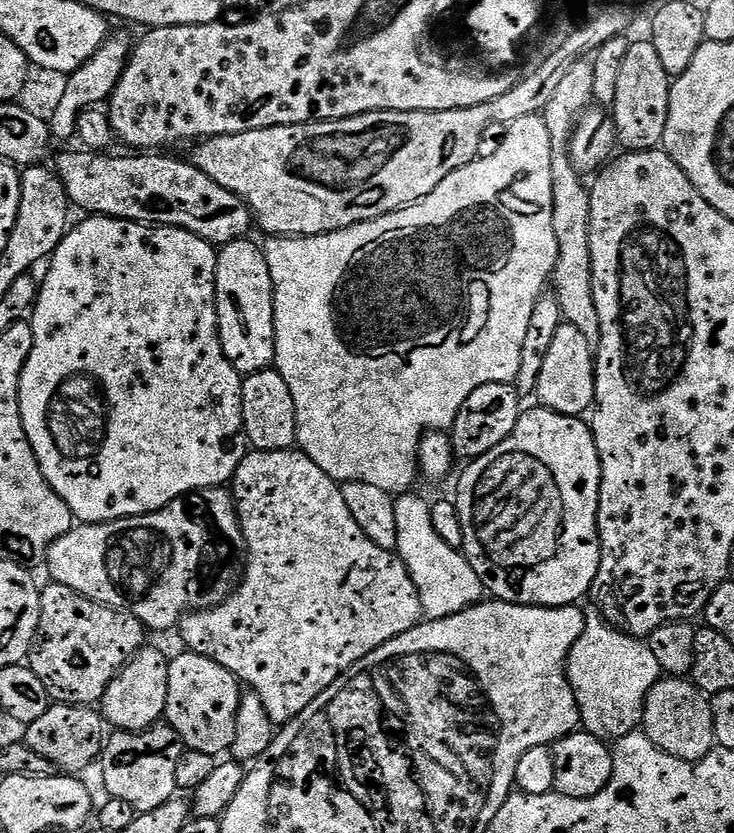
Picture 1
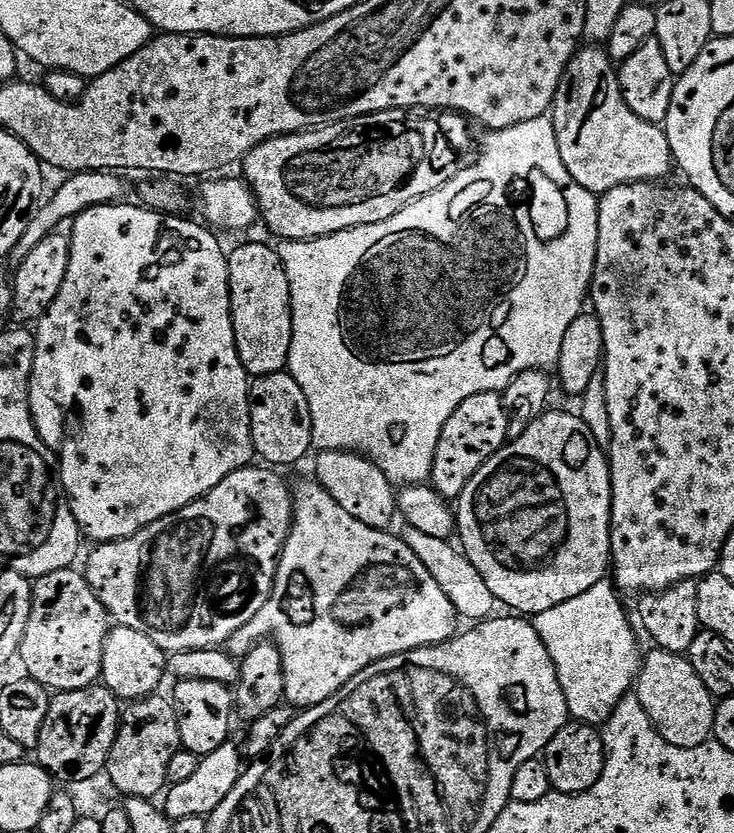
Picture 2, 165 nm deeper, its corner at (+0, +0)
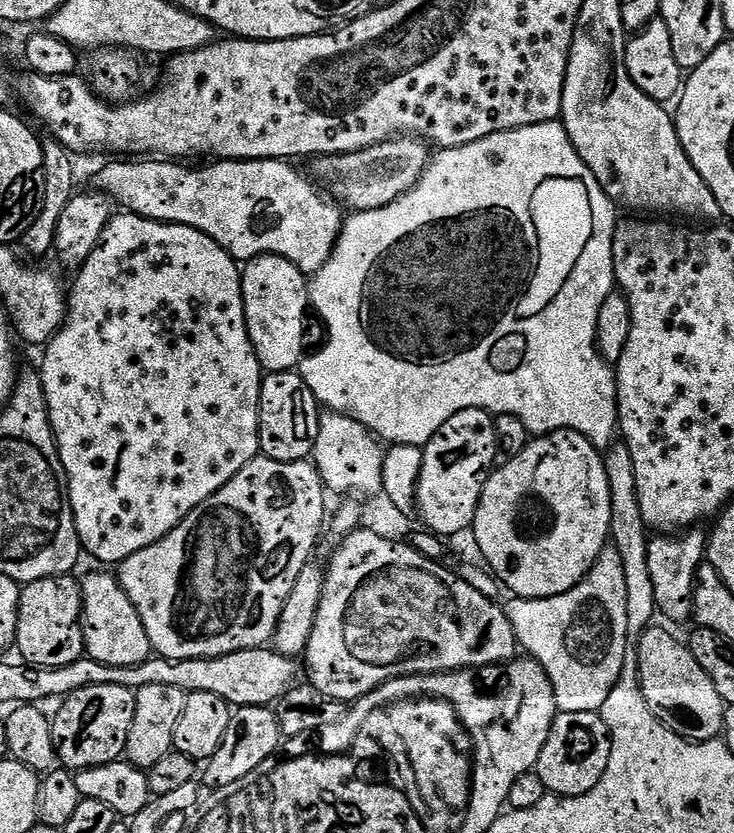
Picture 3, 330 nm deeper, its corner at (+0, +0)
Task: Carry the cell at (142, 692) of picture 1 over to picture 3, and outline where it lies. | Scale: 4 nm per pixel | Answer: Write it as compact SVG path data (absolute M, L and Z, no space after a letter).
M111 571L92 572L83 577L84 594L84 646L89 660L97 660L106 666L138 666L153 655L152 643L142 626L142 618L130 602L126 590L120 588L120 581Z

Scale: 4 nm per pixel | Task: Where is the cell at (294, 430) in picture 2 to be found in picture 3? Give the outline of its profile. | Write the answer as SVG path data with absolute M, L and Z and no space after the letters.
M299 371L270 372L260 381L260 451L263 455L278 462L293 464L299 460L307 461L314 450L318 438L321 405L317 404L310 386L301 378Z

